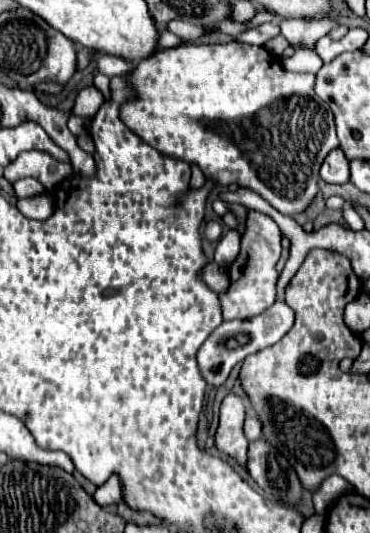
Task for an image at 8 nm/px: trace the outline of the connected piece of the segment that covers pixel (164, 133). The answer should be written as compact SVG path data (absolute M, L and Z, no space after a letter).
M238 41L226 45L186 43L174 49L160 49L154 59L138 63L126 75L134 99L130 97L120 105L120 119L162 155L198 165L208 181L220 187L236 183L252 189L282 215L294 215L302 213L318 193L318 169L324 157L338 147L334 119L330 125L330 113L324 113L324 105L316 101L314 79L312 73L286 71L278 57L258 45Z

